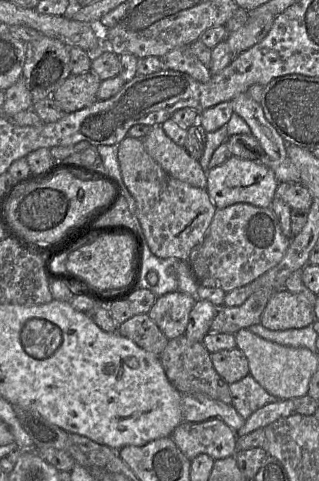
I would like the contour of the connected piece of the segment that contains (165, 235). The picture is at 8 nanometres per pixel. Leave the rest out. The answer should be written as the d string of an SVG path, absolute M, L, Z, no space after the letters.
M126 136L118 144L118 162L122 180L135 200L137 219L151 252L159 258L176 257L188 260L191 251L198 246L208 230L217 208L206 189L191 186L170 176L145 150L139 138Z

